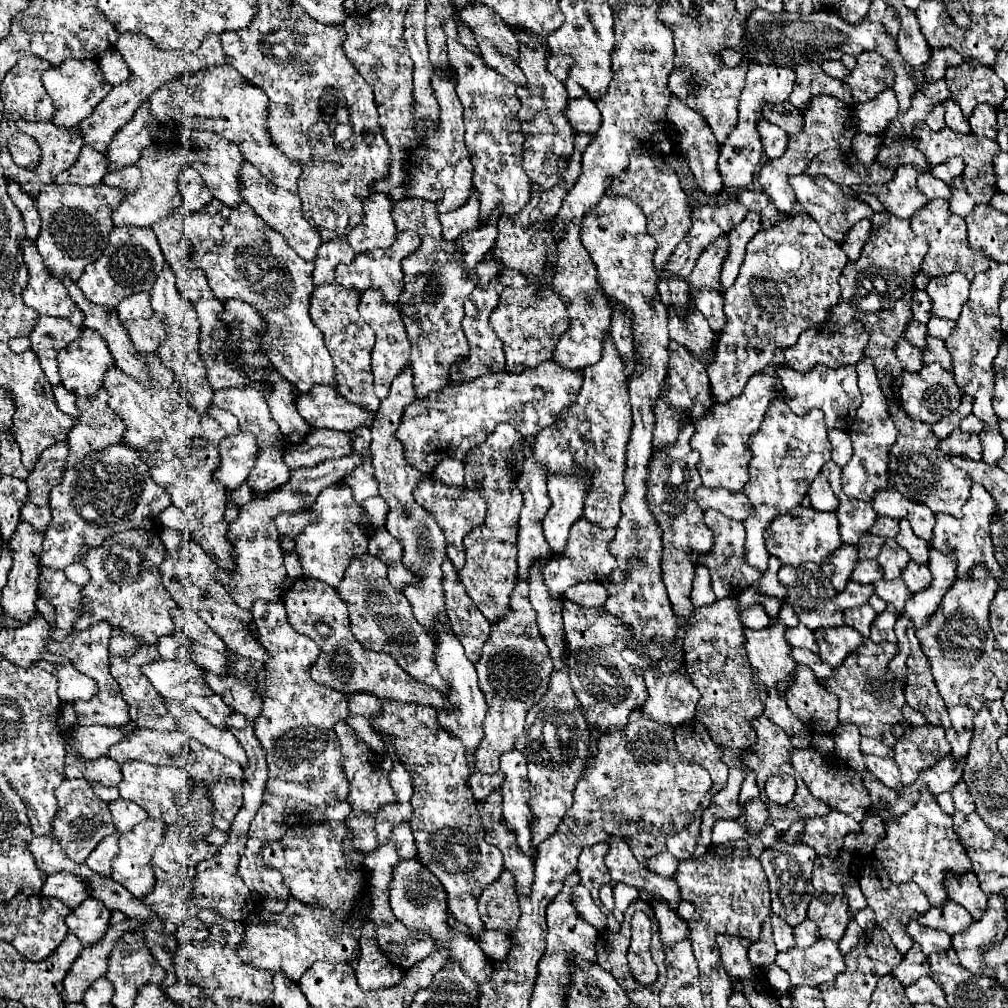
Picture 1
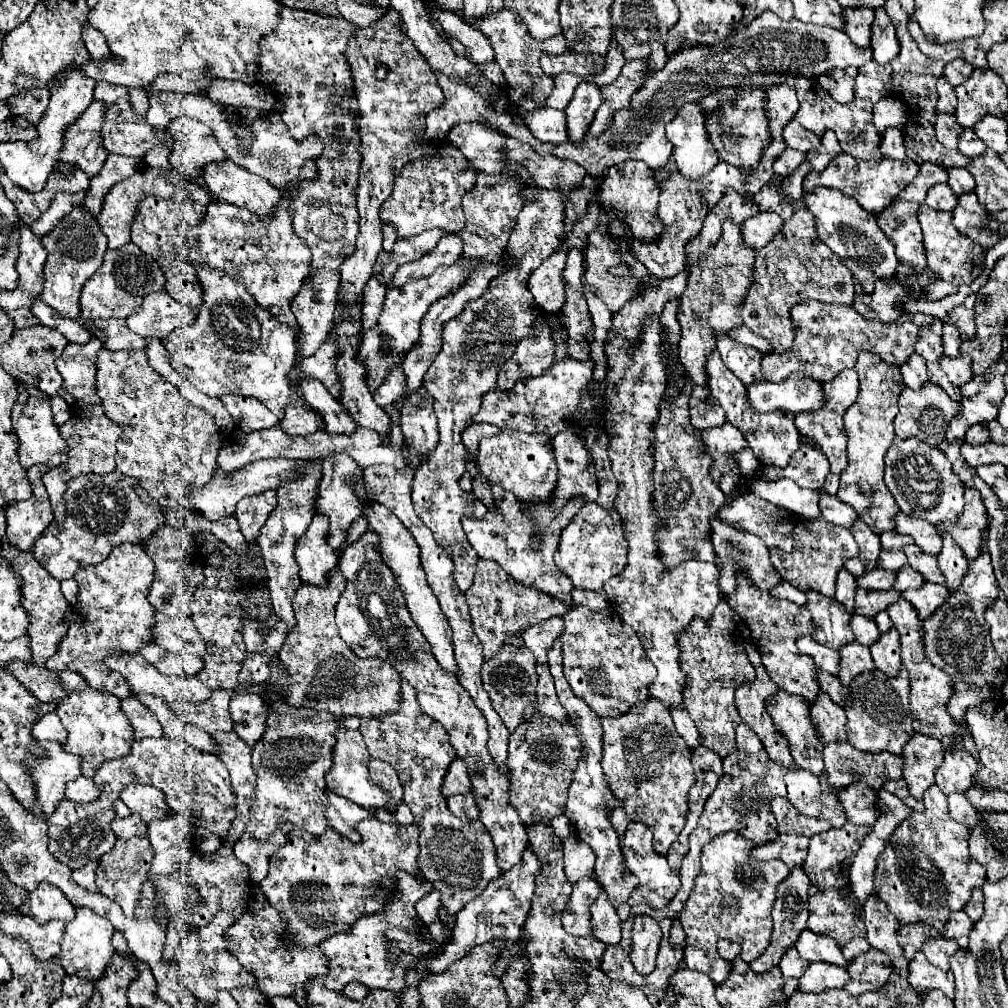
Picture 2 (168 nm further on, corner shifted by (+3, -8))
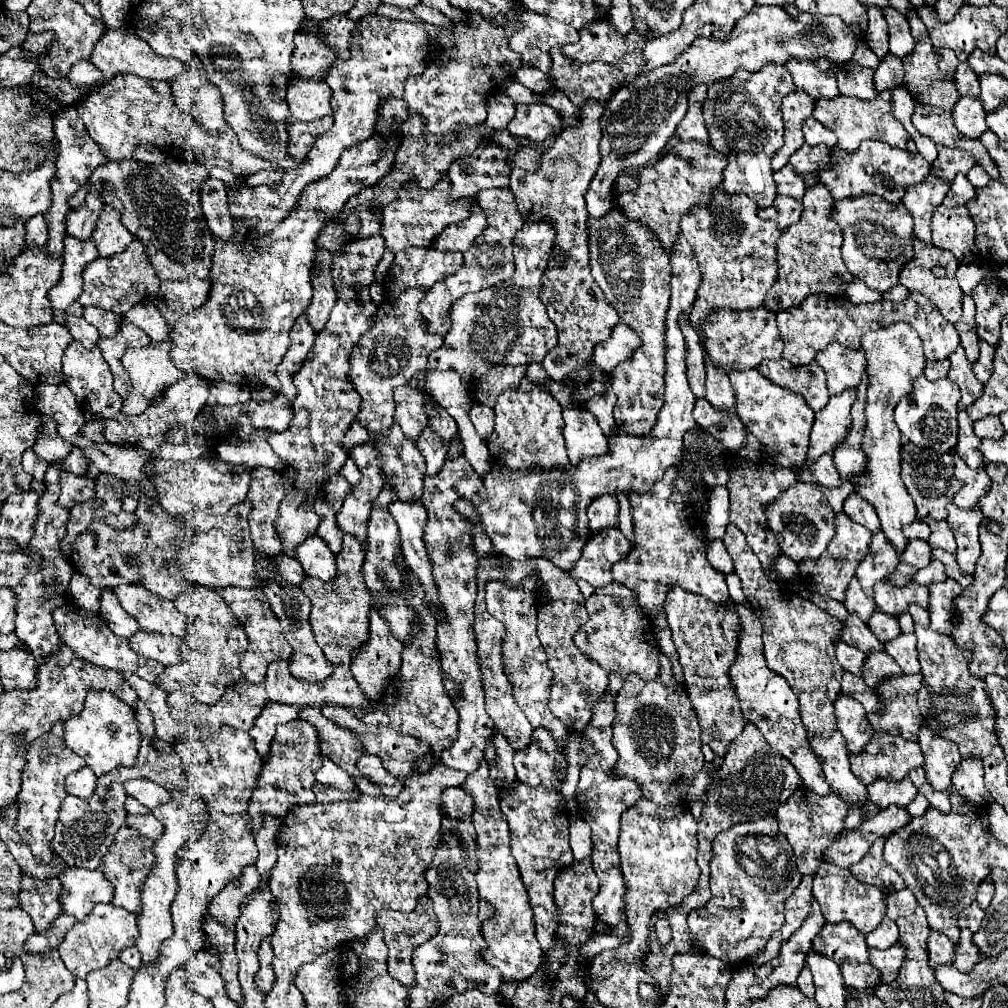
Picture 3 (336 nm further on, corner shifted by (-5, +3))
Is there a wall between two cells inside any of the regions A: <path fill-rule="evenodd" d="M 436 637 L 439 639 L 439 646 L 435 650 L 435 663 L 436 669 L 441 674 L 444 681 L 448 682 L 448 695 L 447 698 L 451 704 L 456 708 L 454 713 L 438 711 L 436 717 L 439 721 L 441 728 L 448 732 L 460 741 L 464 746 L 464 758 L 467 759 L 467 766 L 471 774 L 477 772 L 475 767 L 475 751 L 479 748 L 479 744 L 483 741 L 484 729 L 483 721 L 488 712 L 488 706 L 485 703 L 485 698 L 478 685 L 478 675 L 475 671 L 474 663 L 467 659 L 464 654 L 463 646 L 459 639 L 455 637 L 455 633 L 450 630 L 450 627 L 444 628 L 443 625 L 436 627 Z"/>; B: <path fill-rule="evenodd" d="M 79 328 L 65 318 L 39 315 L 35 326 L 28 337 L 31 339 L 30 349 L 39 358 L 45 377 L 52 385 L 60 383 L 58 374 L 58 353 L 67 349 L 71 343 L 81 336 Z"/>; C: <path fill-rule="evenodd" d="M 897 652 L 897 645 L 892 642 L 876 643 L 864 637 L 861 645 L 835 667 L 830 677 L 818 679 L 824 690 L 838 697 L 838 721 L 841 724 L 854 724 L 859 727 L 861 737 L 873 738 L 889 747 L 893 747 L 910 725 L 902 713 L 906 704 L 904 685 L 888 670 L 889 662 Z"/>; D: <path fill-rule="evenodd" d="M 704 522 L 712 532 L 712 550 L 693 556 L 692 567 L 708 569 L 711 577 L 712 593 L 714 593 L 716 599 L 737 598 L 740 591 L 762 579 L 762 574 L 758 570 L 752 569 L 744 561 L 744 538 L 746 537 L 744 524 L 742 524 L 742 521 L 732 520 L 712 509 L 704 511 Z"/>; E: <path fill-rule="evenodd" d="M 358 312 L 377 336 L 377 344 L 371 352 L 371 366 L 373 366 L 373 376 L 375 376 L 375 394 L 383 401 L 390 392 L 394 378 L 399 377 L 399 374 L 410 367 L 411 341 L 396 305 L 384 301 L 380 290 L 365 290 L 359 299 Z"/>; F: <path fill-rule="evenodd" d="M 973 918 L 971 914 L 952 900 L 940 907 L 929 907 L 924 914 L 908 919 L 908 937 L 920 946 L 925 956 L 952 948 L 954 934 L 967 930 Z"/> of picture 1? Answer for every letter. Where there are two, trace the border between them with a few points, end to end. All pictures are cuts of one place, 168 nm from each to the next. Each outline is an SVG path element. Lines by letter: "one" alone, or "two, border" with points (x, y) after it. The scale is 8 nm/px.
A: one
B: one
C: one
D: one
E: one
F: two, border (916, 919), (923, 925), (943, 930), (951, 936)

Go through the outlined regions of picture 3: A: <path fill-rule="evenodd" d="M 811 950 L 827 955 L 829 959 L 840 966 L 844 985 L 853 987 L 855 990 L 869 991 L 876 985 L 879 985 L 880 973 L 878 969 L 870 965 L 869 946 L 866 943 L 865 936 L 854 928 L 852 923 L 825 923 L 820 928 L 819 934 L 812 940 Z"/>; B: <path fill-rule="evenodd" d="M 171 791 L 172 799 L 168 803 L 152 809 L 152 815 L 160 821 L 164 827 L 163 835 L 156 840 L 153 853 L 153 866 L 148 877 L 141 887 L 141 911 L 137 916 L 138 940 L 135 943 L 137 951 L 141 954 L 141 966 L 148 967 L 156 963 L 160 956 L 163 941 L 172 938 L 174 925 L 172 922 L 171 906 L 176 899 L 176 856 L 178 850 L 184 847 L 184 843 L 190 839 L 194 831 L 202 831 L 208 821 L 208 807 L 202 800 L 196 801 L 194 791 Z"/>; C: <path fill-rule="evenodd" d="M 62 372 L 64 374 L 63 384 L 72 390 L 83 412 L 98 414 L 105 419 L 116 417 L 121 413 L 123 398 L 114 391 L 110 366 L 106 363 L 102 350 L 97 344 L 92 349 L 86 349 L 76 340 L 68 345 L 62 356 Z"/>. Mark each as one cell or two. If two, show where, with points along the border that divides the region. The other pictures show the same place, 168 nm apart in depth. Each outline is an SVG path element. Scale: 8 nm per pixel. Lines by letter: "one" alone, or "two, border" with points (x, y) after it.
A: two, border (868, 962), (857, 962), (846, 958), (840, 965)
B: one
C: one

